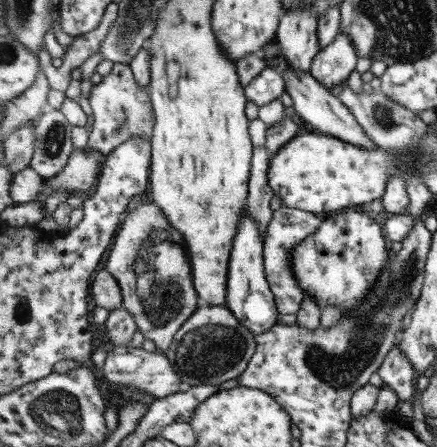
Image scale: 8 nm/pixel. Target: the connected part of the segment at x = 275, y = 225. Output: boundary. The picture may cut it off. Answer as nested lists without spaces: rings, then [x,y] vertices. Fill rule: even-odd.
[[[283,204],[275,211],[265,243],[264,256],[267,279],[271,284],[272,292],[275,293],[275,301],[281,314],[297,314],[301,309],[306,296],[303,288],[300,288],[298,277],[295,276],[294,252],[303,240],[319,230],[323,221],[324,215],[319,216],[316,213],[290,208]]]

